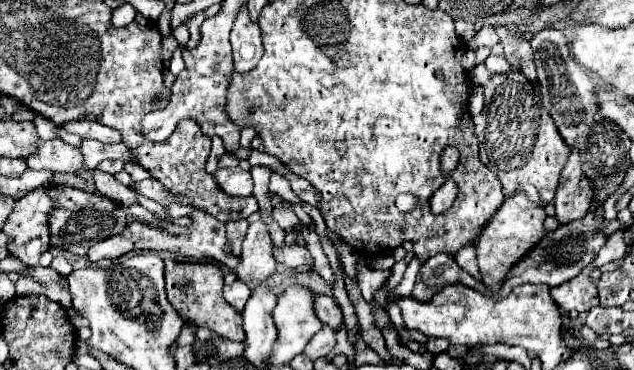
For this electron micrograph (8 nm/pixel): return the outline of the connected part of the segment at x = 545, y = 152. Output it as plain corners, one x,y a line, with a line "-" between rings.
483,64
471,70
471,80
483,88
485,96
483,112
473,116
473,130
479,138
481,162
495,172
509,194
515,192
519,184
529,182
539,190
541,206
551,204
559,186
563,164
571,150
563,138
559,138
557,126
543,108
539,92
521,72
509,70
505,74
493,74

